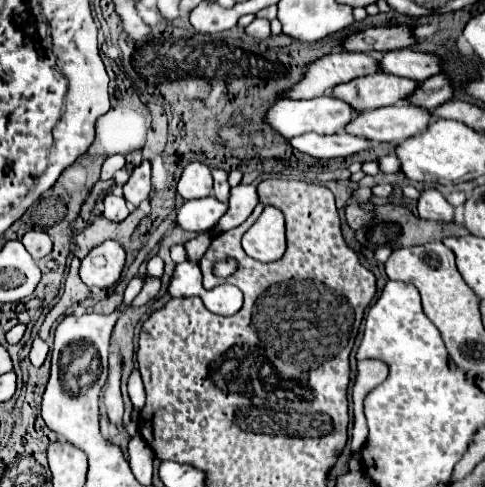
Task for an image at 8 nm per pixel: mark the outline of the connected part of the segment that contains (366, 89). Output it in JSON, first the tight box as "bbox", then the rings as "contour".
{"bbox":[333,74,417,112],"contour":[[[371,74],[353,78],[345,84],[333,88],[333,98],[347,102],[355,112],[365,112],[381,106],[391,106],[409,96],[417,88],[417,82],[409,78],[389,76],[389,74]]]}

